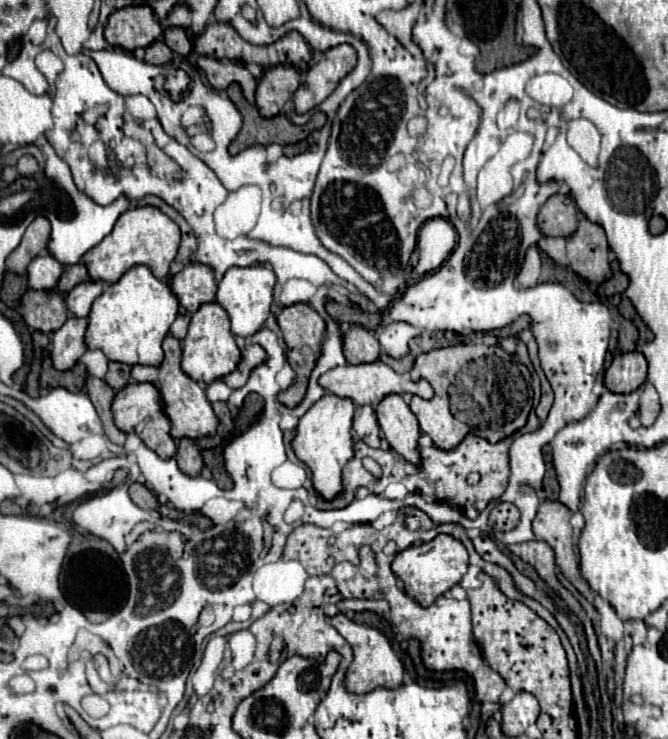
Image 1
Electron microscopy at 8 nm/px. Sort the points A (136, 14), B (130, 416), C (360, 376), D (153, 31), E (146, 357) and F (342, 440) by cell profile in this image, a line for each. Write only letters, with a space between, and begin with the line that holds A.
A D
B
C
E
F

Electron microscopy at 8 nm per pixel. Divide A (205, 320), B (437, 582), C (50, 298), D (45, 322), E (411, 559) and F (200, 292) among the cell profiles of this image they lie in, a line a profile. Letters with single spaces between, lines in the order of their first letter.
A
B E
C D
F

